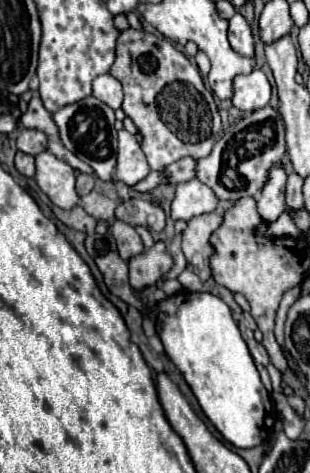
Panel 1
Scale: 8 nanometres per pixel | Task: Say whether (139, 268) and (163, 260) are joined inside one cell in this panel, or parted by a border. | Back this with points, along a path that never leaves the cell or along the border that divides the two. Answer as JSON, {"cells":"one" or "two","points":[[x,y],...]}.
{"cells":"one","points":[[151,264]]}

